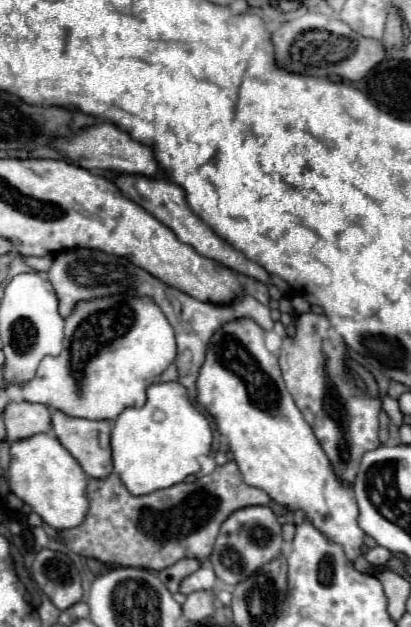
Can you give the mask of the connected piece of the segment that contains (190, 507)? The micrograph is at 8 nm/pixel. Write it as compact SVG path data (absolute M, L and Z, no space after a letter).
M228 461L224 465L218 465L210 475L204 475L192 483L176 483L174 487L154 491L150 495L130 495L126 491L124 483L118 479L116 473L110 473L106 479L88 479L88 513L86 519L72 529L60 529L58 539L74 553L82 557L92 557L108 565L122 565L122 567L142 567L152 571L162 571L174 563L178 563L184 557L194 557L200 561L206 561L212 553L216 535L224 519L234 513L236 509L250 507L250 505L268 505L268 495L262 489L250 487L242 483L242 473L234 461Z

